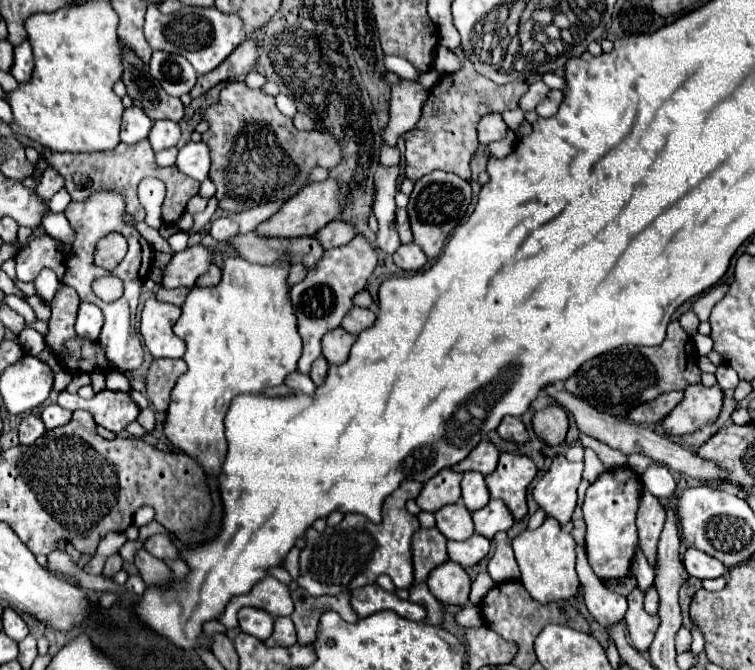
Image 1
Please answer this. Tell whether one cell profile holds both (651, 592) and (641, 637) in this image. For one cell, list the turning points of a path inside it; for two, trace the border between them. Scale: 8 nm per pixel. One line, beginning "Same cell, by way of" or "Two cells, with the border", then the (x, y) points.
Two cells, with the border (646, 591), (644, 599), (644, 608), (649, 614), (657, 614)

